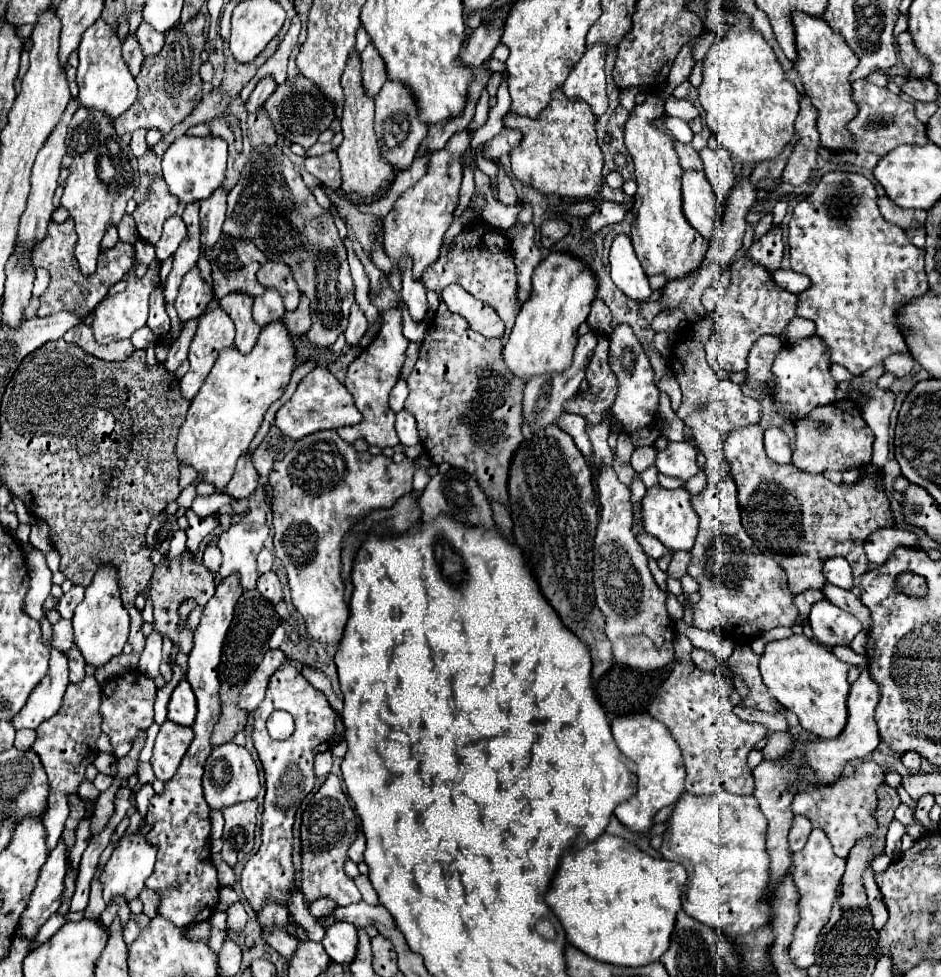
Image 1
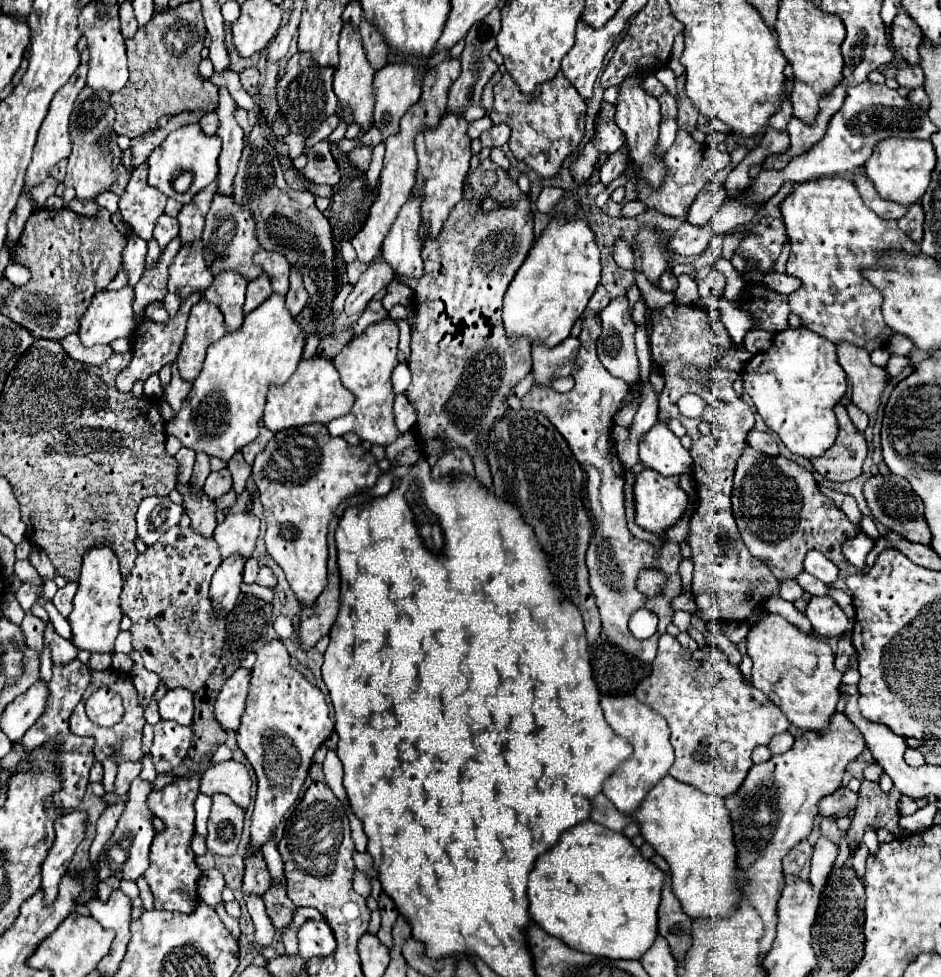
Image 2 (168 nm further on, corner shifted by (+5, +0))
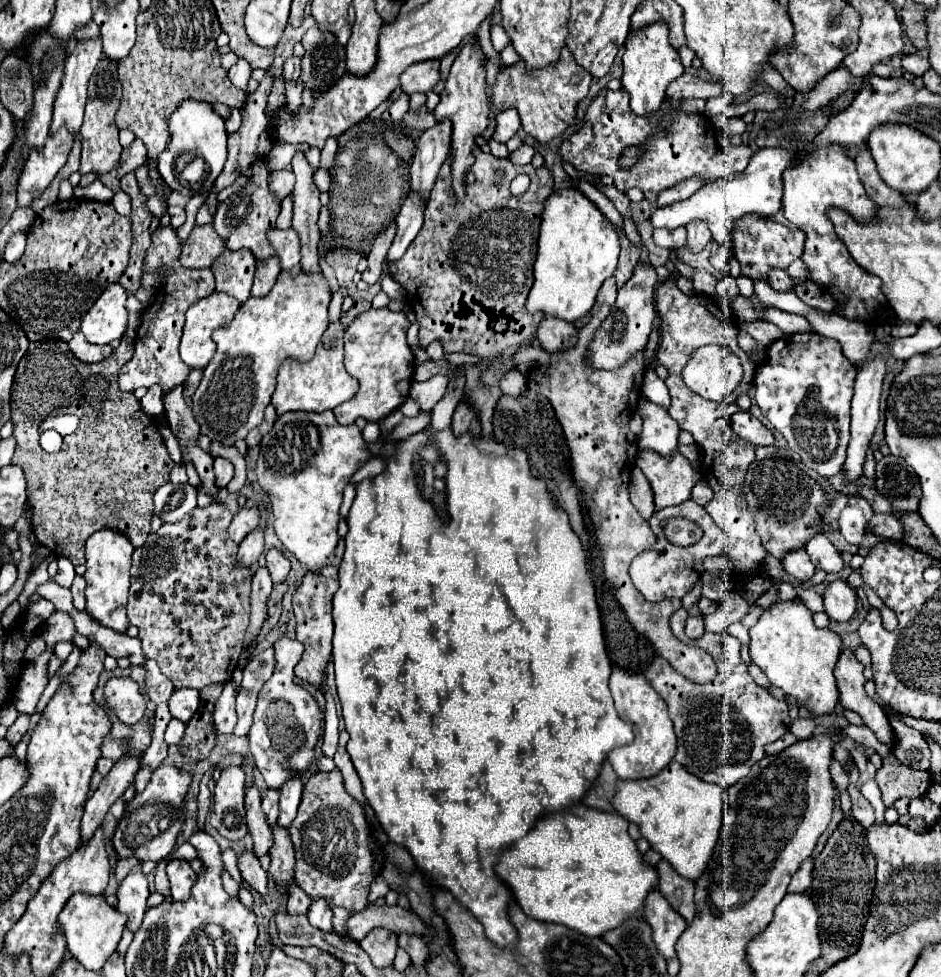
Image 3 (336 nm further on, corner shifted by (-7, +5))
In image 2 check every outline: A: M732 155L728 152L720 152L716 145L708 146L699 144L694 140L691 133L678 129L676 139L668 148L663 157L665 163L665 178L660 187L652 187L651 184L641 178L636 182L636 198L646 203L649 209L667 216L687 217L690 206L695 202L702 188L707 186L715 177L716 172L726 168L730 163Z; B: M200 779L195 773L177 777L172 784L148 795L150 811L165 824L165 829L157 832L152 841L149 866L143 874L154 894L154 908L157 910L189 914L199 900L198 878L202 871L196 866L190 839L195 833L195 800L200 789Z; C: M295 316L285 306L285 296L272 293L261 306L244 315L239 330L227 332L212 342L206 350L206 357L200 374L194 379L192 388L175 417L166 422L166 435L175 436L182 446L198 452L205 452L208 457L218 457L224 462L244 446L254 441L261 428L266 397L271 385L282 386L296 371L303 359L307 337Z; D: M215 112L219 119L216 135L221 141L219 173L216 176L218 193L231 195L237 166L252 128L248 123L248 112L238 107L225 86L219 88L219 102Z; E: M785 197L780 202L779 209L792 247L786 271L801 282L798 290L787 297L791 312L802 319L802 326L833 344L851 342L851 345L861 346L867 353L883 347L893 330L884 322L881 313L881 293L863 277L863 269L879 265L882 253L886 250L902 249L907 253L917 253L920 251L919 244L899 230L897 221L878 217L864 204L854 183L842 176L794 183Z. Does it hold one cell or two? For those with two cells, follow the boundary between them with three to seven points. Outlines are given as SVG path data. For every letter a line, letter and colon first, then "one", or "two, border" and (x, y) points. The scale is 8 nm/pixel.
A: one
B: one
C: one
D: two, border (238, 107), (233, 112), (233, 116), (242, 129), (243, 146)
E: one

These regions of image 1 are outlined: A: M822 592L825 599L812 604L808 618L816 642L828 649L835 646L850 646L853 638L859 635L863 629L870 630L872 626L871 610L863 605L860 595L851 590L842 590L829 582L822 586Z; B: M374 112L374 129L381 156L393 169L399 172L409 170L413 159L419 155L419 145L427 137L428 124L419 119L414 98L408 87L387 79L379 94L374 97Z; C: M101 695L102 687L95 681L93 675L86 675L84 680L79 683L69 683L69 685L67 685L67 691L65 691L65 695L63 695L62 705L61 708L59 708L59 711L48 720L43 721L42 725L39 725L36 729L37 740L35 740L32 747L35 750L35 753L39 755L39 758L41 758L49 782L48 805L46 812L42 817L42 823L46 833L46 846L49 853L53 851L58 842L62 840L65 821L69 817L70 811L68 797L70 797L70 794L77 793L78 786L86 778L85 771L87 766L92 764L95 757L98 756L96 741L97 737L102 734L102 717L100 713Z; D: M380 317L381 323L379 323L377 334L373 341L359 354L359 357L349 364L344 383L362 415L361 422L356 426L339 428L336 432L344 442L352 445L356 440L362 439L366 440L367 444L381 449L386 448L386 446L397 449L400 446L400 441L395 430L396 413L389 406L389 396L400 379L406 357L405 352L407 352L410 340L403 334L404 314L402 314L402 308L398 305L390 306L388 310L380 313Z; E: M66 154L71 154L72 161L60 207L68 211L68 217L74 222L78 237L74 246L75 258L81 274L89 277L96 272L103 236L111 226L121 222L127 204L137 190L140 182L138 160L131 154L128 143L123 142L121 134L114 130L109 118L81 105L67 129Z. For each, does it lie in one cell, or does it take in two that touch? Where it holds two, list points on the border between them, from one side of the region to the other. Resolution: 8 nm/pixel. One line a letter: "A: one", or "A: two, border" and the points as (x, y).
A: two, border (825, 599), (850, 612), (863, 628)
B: one
C: one
D: one
E: one

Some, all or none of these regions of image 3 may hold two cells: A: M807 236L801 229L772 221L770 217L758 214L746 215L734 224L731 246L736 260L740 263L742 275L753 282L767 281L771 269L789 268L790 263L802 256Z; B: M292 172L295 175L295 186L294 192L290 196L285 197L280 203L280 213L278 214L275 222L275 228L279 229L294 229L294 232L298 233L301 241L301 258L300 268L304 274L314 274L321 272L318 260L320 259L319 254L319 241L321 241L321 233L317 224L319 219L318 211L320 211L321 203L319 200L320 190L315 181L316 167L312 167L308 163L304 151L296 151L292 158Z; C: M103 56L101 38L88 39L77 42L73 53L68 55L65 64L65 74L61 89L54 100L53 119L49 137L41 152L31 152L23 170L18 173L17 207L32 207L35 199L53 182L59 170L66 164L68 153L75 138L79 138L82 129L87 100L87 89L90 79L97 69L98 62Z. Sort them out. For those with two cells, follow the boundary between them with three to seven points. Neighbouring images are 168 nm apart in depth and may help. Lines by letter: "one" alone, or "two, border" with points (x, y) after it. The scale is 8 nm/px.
A: one
B: two, border (291, 195), (293, 202), (291, 227)
C: two, border (50, 135), (59, 130), (66, 130), (74, 138)

